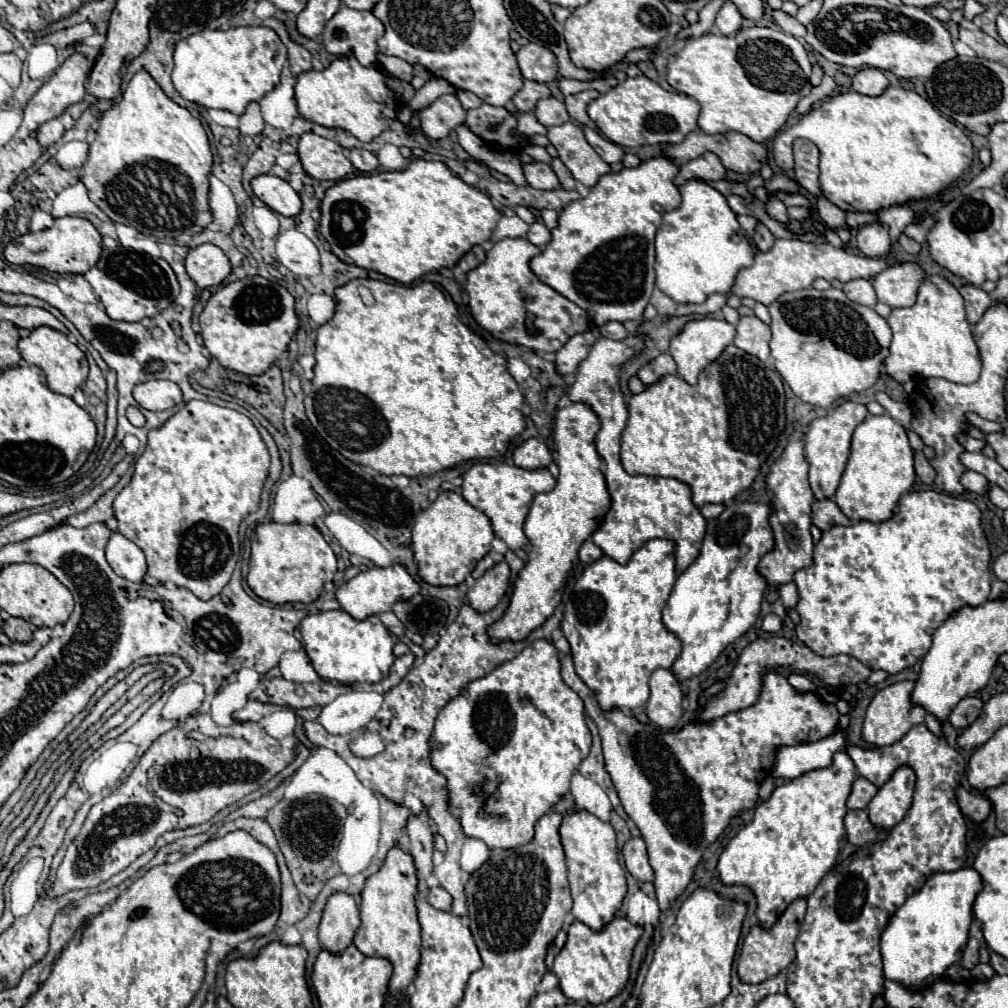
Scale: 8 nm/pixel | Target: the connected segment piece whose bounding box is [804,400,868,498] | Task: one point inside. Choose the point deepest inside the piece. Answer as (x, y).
(827, 441)

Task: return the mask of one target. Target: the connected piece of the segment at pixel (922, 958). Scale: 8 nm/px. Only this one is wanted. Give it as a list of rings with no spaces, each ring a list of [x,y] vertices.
[[[970,866],[954,872],[930,874],[924,886],[892,914],[880,936],[884,976],[906,984],[910,990],[924,990],[930,986],[930,980],[942,978],[946,968],[960,960],[972,922],[972,904],[980,888],[982,878],[976,868]]]

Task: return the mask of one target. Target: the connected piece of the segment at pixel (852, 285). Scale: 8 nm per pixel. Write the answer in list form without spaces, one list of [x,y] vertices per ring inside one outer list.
[[[866,278],[850,280],[850,282],[844,284],[842,290],[850,300],[856,300],[858,304],[864,304],[864,306],[874,306],[876,304],[876,292],[872,288],[872,282],[866,280]]]

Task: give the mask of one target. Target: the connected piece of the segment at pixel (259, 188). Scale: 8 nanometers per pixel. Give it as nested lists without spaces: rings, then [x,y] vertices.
[[[260,174],[252,178],[252,190],[270,210],[282,216],[296,216],[302,210],[298,192],[274,174]]]

